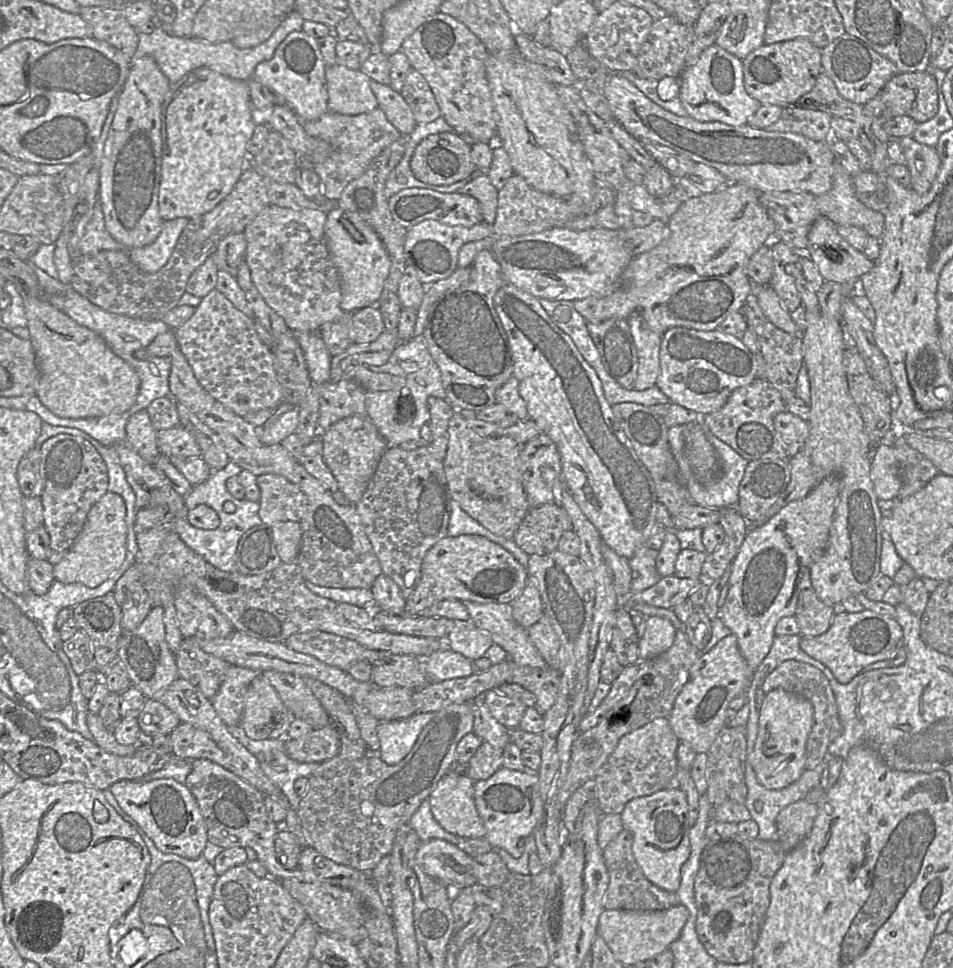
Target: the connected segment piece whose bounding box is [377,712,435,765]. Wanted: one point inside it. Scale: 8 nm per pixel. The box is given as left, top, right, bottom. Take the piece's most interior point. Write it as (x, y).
(397, 737)

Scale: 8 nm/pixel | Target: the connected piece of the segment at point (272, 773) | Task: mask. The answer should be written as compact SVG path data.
M228 726L230 733L258 760L265 775L286 796L290 807L297 809L300 798L294 791L294 782L309 777L312 766L289 758L285 752L284 737L255 740L250 738L242 726Z

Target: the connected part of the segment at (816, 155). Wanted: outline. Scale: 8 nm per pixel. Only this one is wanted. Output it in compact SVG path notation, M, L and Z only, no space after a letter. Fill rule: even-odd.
M611 73L604 94L614 119L639 141L651 141L667 146L695 163L705 164L722 173L730 183L744 184L758 193L808 192L820 196L828 192L833 182L834 156L829 142L818 142L790 132L767 131L749 126L731 126L722 122L700 122L691 117L677 116L648 99L630 80Z

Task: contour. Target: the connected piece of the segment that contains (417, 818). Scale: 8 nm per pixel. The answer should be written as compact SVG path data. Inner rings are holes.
M428 798L424 799L409 820L409 827L415 831L421 842L442 839L456 845L457 836L446 831L434 818Z

